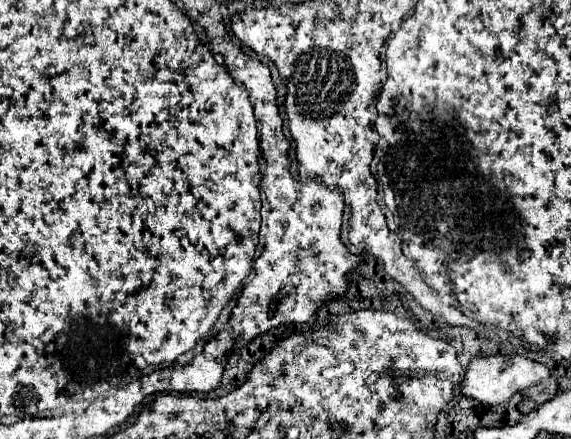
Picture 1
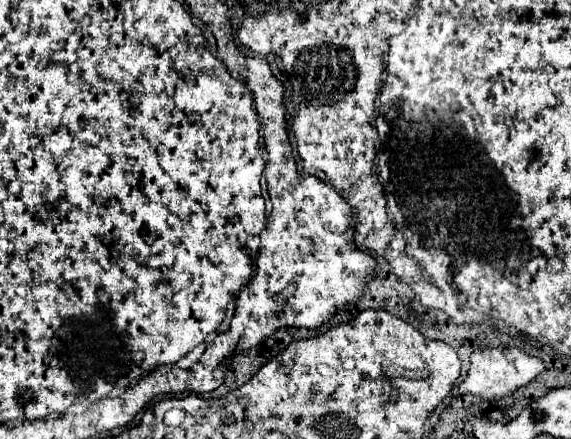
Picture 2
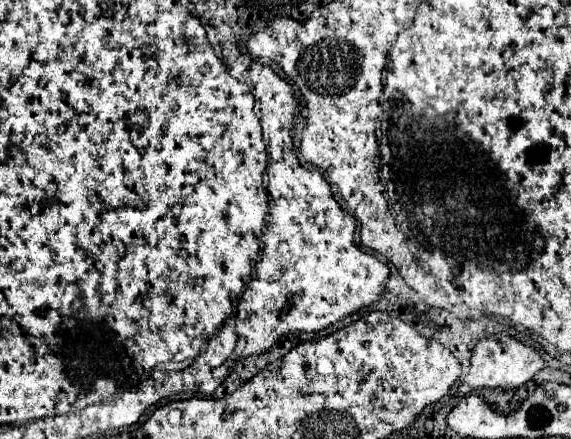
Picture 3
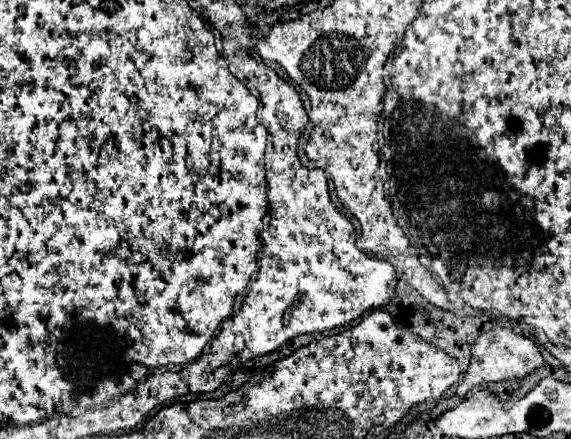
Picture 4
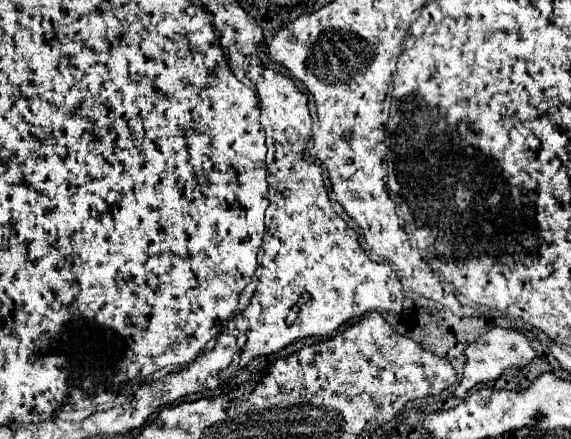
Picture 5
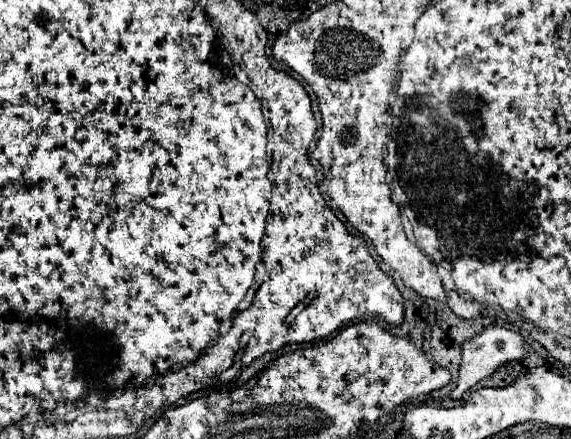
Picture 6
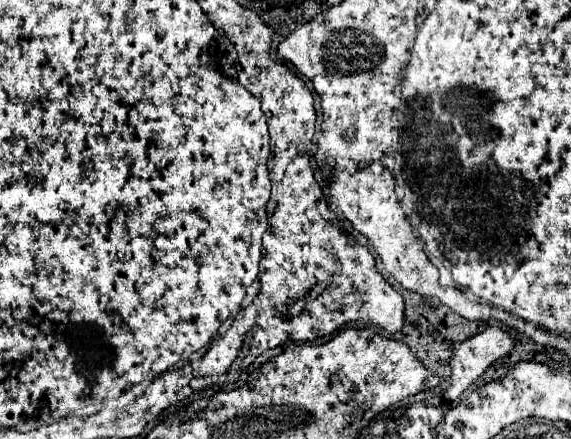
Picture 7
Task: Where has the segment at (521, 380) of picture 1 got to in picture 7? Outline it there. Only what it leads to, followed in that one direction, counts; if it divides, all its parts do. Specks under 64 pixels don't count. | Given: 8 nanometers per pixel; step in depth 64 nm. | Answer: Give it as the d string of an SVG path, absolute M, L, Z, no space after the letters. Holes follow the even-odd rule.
M488 326L486 330L482 330L480 334L464 340L464 342L458 342L454 344L454 356L450 360L450 368L452 368L452 378L450 378L450 388L444 392L444 398L446 400L456 400L472 382L476 382L488 366L492 366L496 360L508 356L516 346L516 338L502 330L502 328L496 328L496 326Z

